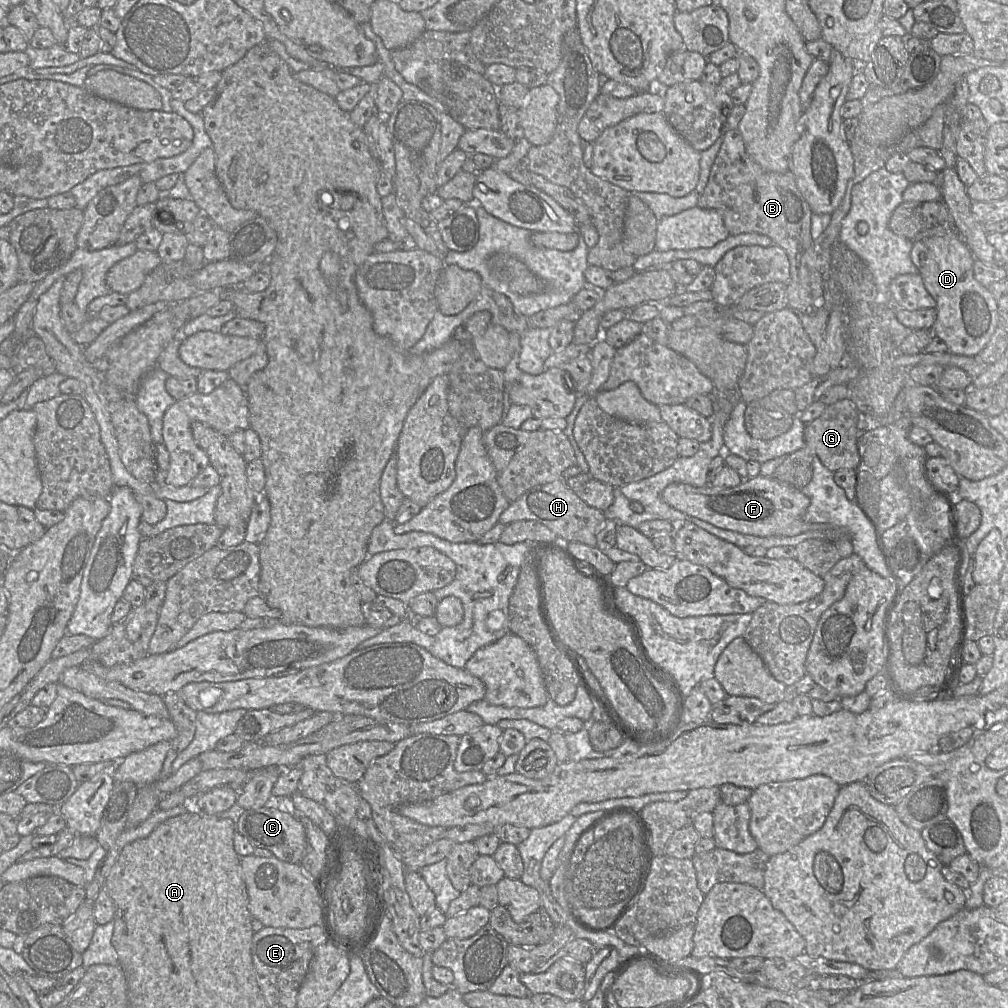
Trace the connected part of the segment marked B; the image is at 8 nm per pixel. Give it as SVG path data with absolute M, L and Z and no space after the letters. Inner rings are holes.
M739 129L723 133L724 141L711 167L708 183L700 194L698 206L716 210L723 217L730 235L757 232L769 236L774 244L781 246L789 259L790 279L787 283L788 307L798 315L814 315L843 306L843 294L832 275L830 249L823 248L823 237L813 239L811 235L812 209L797 186L792 171L784 173L767 172L755 162L746 150Z

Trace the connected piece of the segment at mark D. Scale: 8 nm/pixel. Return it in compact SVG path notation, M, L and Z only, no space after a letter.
M957 232L920 239L913 244L911 259L926 289L937 303L937 319L932 326L932 332L947 344L951 353L964 356L977 355L998 328L999 308L989 289L978 282L974 276L975 258L966 241Z

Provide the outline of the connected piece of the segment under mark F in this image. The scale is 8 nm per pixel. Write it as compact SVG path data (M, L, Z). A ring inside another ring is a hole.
M758 475L733 488L719 488L711 484L695 487L689 484L672 483L663 490L662 498L669 506L690 517L741 534L759 537L796 536L808 531L830 530L840 536L833 542L840 556L847 558L854 554L852 542L845 530L805 521L810 499L801 490L781 483L772 477Z

